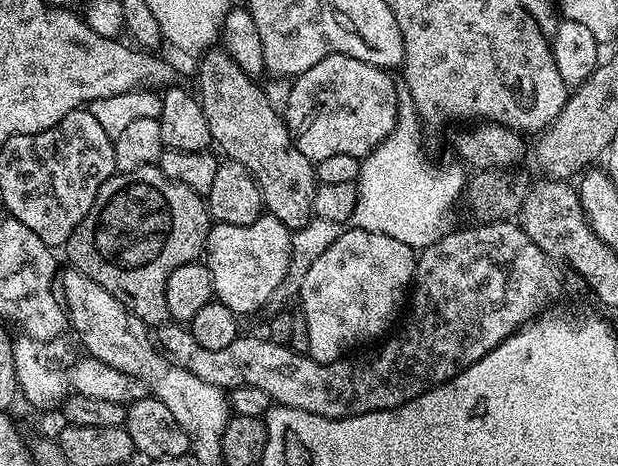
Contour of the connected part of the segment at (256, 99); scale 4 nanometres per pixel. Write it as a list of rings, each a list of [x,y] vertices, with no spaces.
[[[211,47],[197,61],[196,96],[202,103],[204,119],[208,119],[211,142],[219,145],[229,160],[240,163],[251,173],[258,182],[262,204],[269,216],[280,219],[291,231],[304,227],[314,212],[315,162],[300,155],[284,118],[271,110],[263,86],[244,75],[225,49]]]

